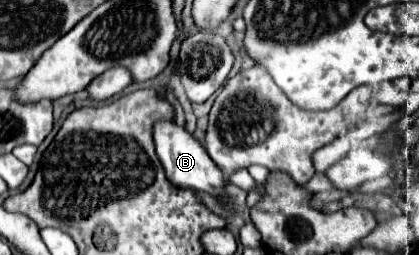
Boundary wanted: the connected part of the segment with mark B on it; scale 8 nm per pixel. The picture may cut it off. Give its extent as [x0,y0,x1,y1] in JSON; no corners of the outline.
[153,122,229,202]

